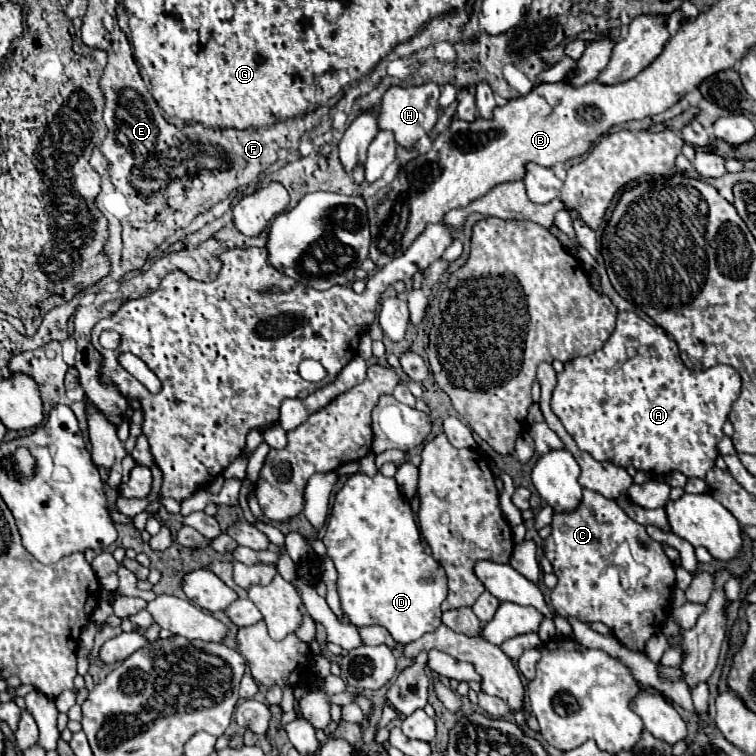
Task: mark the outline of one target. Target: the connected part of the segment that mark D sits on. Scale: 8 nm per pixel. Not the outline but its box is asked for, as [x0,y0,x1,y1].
[322,473,448,645]

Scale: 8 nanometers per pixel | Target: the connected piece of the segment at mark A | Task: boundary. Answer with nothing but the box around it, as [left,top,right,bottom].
[550,311,740,479]

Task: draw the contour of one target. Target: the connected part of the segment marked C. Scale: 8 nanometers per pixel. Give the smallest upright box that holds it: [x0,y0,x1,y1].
[544,491,676,651]

